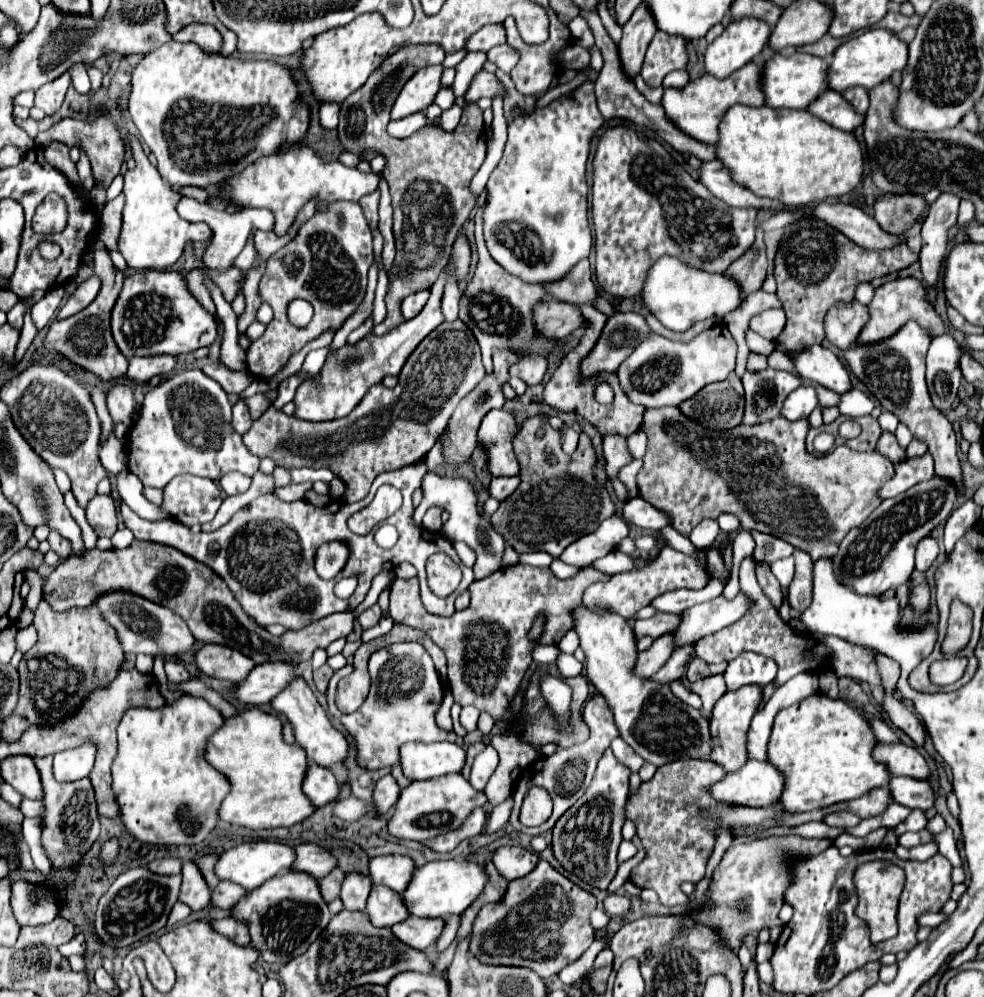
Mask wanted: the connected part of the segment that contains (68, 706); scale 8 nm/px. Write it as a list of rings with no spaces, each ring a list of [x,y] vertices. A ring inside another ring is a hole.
[[[40,600],[34,626],[38,630],[38,642],[22,656],[18,666],[20,700],[14,716],[2,728],[2,740],[6,742],[18,740],[28,726],[50,728],[72,718],[96,688],[108,686],[116,678],[124,664],[118,634],[96,606],[56,612],[46,600]]]

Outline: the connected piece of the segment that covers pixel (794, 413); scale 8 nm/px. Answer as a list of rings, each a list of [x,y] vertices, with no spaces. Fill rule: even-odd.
[[[800,386],[796,388],[788,398],[786,404],[782,408],[782,416],[786,420],[800,420],[800,418],[808,418],[812,410],[816,410],[820,406],[816,390],[812,386]]]

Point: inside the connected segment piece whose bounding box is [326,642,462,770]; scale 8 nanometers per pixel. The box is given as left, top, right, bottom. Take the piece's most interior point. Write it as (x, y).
(406, 692)

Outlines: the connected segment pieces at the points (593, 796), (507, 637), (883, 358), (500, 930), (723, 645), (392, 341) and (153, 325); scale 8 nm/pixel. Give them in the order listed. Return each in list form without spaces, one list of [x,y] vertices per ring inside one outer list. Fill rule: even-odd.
[[[606,750],[584,796],[560,816],[552,830],[554,858],[582,882],[600,890],[608,888],[618,868],[616,854],[622,842],[622,826],[626,822],[624,806],[628,800],[628,778],[630,770],[614,758],[612,750]]]
[[[524,564],[506,566],[488,576],[486,580],[472,582],[470,606],[466,610],[454,612],[452,616],[436,616],[424,608],[418,578],[398,578],[392,584],[390,604],[394,622],[424,630],[444,650],[454,700],[460,706],[472,704],[502,722],[502,730],[490,740],[490,744],[498,750],[500,756],[500,764],[484,788],[484,794],[488,796],[490,804],[496,806],[504,802],[506,796],[512,792],[510,772],[514,766],[526,768],[542,756],[540,748],[526,742],[524,732],[518,732],[526,726],[520,726],[522,718],[510,714],[508,708],[508,704],[520,690],[526,670],[532,664],[534,648],[544,644],[558,644],[562,636],[574,628],[574,610],[578,608],[578,604],[582,604],[584,590],[596,582],[606,580],[610,580],[610,576],[594,568],[584,568],[574,578],[560,580],[552,574],[550,568],[534,568]],[[540,614],[544,614],[544,632],[538,640],[530,640],[528,632]]]
[[[910,322],[898,334],[894,334],[886,344],[870,344],[866,348],[856,346],[844,350],[844,358],[850,370],[866,384],[866,388],[876,396],[882,408],[896,414],[900,424],[908,426],[908,430],[916,440],[928,444],[928,452],[932,454],[936,464],[936,474],[958,480],[960,488],[962,470],[956,456],[958,450],[956,434],[950,420],[938,408],[934,408],[924,380],[924,358],[928,346],[930,346],[930,336],[926,336],[926,332],[918,324]]]
[[[540,860],[534,872],[522,880],[510,882],[506,896],[498,904],[486,904],[472,926],[470,952],[484,964],[526,966],[542,978],[558,974],[576,962],[594,942],[590,912],[596,898],[556,872],[546,860]]]
[[[752,556],[746,558],[742,562],[742,566],[740,566],[740,590],[746,592],[748,596],[752,596],[752,600],[754,600],[754,604],[750,606],[750,612],[746,612],[746,616],[742,616],[742,620],[734,622],[732,626],[726,626],[720,632],[702,638],[696,644],[696,650],[694,650],[696,656],[700,656],[708,664],[720,664],[720,662],[734,660],[746,650],[770,656],[778,664],[778,676],[776,676],[778,686],[782,686],[786,680],[790,680],[792,676],[796,676],[800,672],[814,672],[814,670],[820,672],[822,668],[826,668],[828,650],[818,646],[816,640],[812,640],[810,636],[806,638],[806,636],[794,634],[788,628],[788,624],[778,616],[776,608],[770,606],[770,600],[766,600],[766,596],[762,596],[762,590],[760,590],[758,582],[756,582],[754,558]]]
[[[460,232],[460,236],[454,242],[450,262],[454,264],[454,272],[450,274],[448,266],[440,272],[438,280],[430,288],[428,304],[424,306],[424,310],[414,320],[402,322],[398,328],[394,328],[386,336],[380,336],[380,338],[378,336],[366,336],[356,346],[342,346],[338,352],[334,352],[334,354],[330,354],[326,358],[326,364],[322,368],[322,380],[318,384],[302,382],[298,386],[296,396],[294,396],[294,402],[298,406],[298,410],[296,410],[298,418],[310,420],[310,422],[324,422],[324,420],[344,418],[354,410],[354,406],[362,400],[362,396],[366,394],[366,390],[370,386],[382,382],[382,378],[386,374],[398,376],[402,364],[406,362],[406,356],[410,356],[410,352],[414,352],[414,348],[420,344],[420,340],[424,340],[434,328],[438,328],[444,322],[440,302],[442,302],[442,294],[444,294],[444,286],[446,286],[448,278],[452,276],[456,282],[462,282],[466,278],[466,274],[468,274],[468,268],[470,268],[470,242],[468,242],[464,232]]]
[[[140,270],[124,278],[124,288],[112,312],[112,332],[126,358],[154,354],[180,356],[210,346],[218,334],[218,318],[192,296],[184,272]]]

